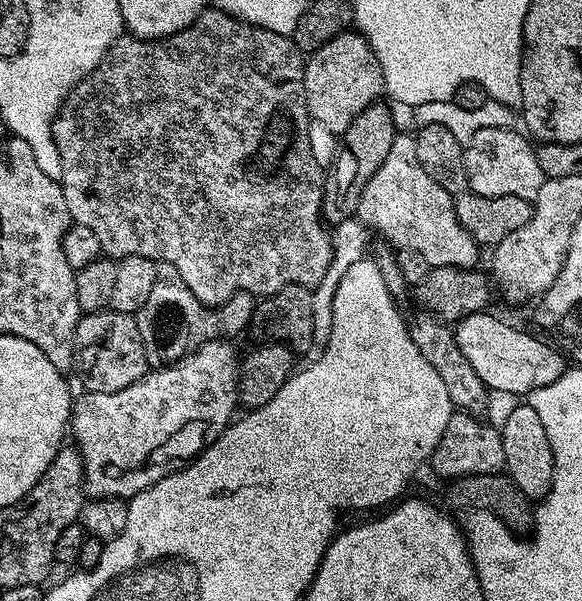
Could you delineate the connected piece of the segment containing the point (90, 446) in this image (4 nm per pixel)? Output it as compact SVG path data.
M212 339L210 343L204 343L198 351L194 351L193 354L175 364L146 371L142 379L127 385L127 389L119 389L115 393L91 391L82 394L82 399L80 396L74 402L71 416L71 439L74 439L72 442L79 452L83 472L83 487L84 490L90 491L90 496L96 497L98 500L128 501L141 491L146 491L146 489L152 487L154 483L159 482L170 471L178 470L182 465L196 459L208 444L216 441L225 432L225 428L229 426L235 415L233 406L237 407L239 403L239 355L237 357L237 351L232 347L233 345L232 342L224 339Z

